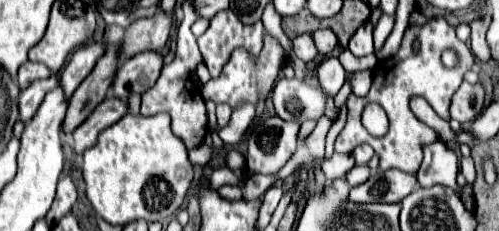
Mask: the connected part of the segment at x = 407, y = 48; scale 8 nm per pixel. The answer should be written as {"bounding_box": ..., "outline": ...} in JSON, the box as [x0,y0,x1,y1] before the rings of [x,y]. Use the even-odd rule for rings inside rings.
{"bounding_box":[334,18,476,173],"outline":[[[434,18],[431,22],[424,26],[408,25],[402,37],[402,45],[398,49],[396,55],[392,55],[388,61],[380,61],[374,69],[372,69],[372,87],[368,91],[368,95],[356,97],[350,95],[346,99],[346,109],[348,109],[348,117],[346,117],[346,125],[342,129],[342,133],[336,137],[334,143],[334,151],[336,153],[352,153],[356,145],[368,143],[372,145],[372,149],[376,151],[376,155],[380,157],[380,169],[388,171],[388,169],[400,169],[400,171],[410,171],[416,173],[420,163],[422,163],[422,147],[430,145],[438,139],[436,131],[430,129],[428,125],[424,125],[422,121],[416,119],[416,115],[410,111],[410,97],[414,95],[422,95],[430,107],[444,119],[450,119],[448,115],[448,103],[454,95],[454,91],[460,87],[460,83],[464,81],[464,75],[472,69],[476,57],[470,51],[470,47],[460,41],[456,37],[455,28],[450,26],[443,18]],[[414,43],[420,43],[418,51],[414,51]],[[444,49],[454,49],[460,55],[460,65],[456,69],[446,69],[440,61],[440,55]],[[366,103],[378,103],[384,107],[388,119],[390,119],[390,129],[384,137],[370,137],[370,133],[362,127],[360,123],[360,113],[364,109]]]}

